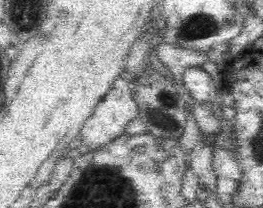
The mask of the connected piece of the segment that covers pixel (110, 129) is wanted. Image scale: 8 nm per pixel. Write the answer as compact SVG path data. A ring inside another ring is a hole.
M121 76L116 77L111 89L81 125L83 144L89 147L90 152L99 151L107 143L125 135L127 125L137 118L137 105L131 91Z

